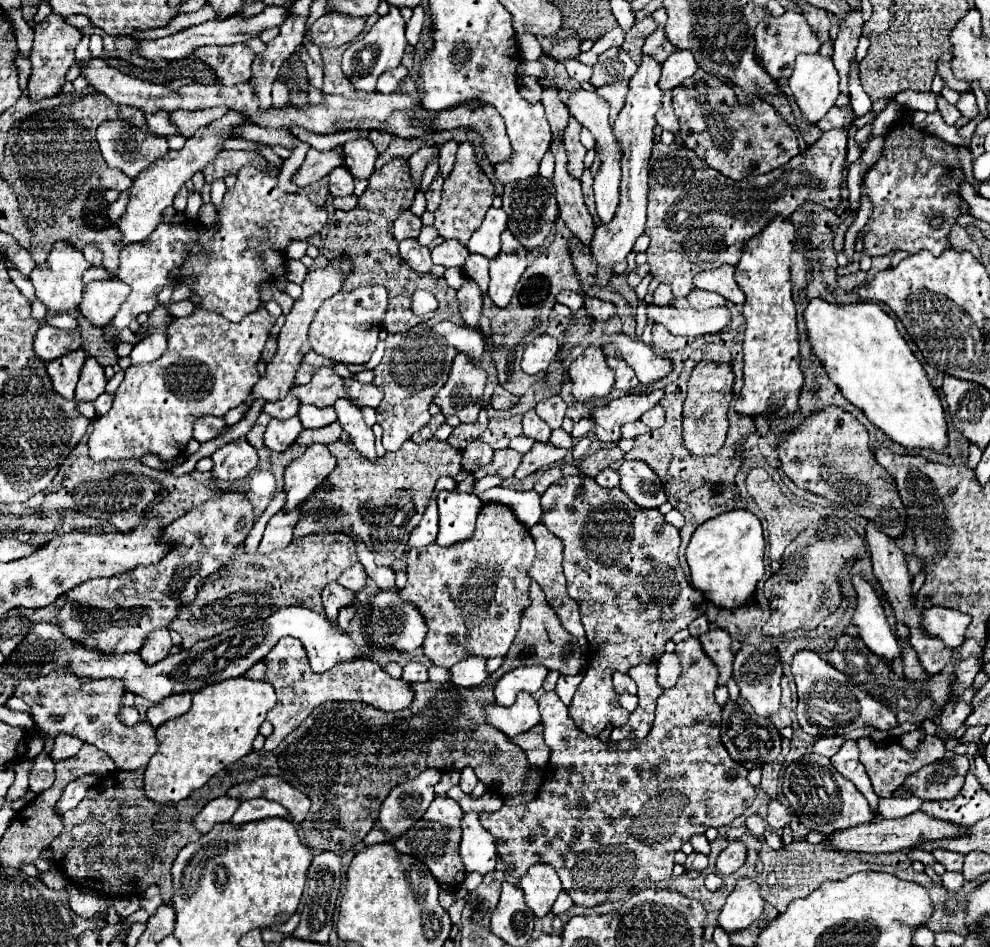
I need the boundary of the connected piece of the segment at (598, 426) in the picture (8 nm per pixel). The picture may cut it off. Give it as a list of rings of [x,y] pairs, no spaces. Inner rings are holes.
[[[655,390],[645,396],[621,396],[617,400],[611,400],[605,406],[595,408],[589,418],[595,422],[591,432],[601,440],[601,442],[619,442],[621,440],[621,426],[625,422],[639,420],[641,414],[651,410],[653,406],[659,404],[663,398],[663,390]]]

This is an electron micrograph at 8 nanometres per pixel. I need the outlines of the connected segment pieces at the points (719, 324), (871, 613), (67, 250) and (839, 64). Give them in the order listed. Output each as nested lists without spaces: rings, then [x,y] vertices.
[[[649,306],[647,318],[663,324],[675,336],[705,336],[717,334],[727,328],[731,322],[731,310],[727,306],[721,308],[707,308],[707,310],[691,310],[691,308],[673,308],[673,306]]]
[[[861,574],[851,576],[851,584],[857,590],[857,608],[851,618],[851,624],[859,630],[861,640],[873,654],[893,662],[901,656],[901,648],[887,622],[881,598]]]
[[[57,242],[57,244],[53,244],[53,250],[49,252],[49,256],[43,264],[47,264],[47,266],[37,266],[29,274],[29,278],[35,286],[37,298],[47,306],[49,312],[77,312],[77,304],[81,302],[81,294],[83,294],[81,276],[91,266],[91,264],[87,264],[83,252],[67,242]]]
[[[851,10],[843,24],[841,24],[841,32],[835,40],[835,52],[833,52],[833,62],[835,62],[835,68],[839,72],[839,78],[841,78],[841,92],[843,94],[849,94],[849,68],[851,68],[851,62],[853,62],[853,56],[855,56],[855,48],[857,48],[857,42],[861,38],[861,28],[863,28],[864,20],[861,18],[861,12],[855,12]]]

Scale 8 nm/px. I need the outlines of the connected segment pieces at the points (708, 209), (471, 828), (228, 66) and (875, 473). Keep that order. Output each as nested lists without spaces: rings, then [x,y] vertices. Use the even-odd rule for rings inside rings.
[[[847,128],[823,132],[823,136],[809,146],[805,152],[797,154],[783,168],[769,172],[769,186],[761,188],[757,176],[745,180],[731,180],[721,172],[707,166],[705,160],[699,160],[695,152],[681,144],[663,144],[655,142],[651,154],[651,176],[649,176],[649,206],[647,206],[647,224],[645,234],[651,238],[647,248],[647,262],[651,274],[661,282],[673,286],[673,296],[687,296],[693,286],[693,276],[703,270],[719,268],[723,264],[735,266],[743,254],[743,242],[759,234],[775,216],[789,218],[801,204],[817,202],[827,210],[835,210],[841,202],[841,184],[845,182],[845,156],[847,156]]]
[[[477,812],[463,814],[461,818],[461,858],[465,864],[467,872],[479,872],[487,874],[495,868],[497,862],[497,850],[495,850],[495,840],[489,832],[479,822]]]
[[[247,44],[231,46],[203,46],[195,50],[195,56],[215,70],[223,86],[247,82],[251,78],[251,64],[255,52]]]
[[[823,408],[811,414],[803,424],[779,438],[777,452],[783,472],[795,486],[873,520],[877,528],[891,538],[901,538],[905,534],[907,516],[897,484],[885,468],[879,468],[869,448],[867,428],[851,412],[843,408]]]

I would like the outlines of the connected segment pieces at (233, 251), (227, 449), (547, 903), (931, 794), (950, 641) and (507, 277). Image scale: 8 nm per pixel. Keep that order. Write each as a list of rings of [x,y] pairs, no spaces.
[[[245,164],[237,172],[237,182],[233,188],[225,192],[223,208],[217,210],[217,224],[207,228],[203,224],[195,222],[183,222],[183,224],[165,224],[161,222],[155,232],[145,240],[137,244],[129,244],[121,250],[121,262],[119,270],[115,274],[117,280],[131,286],[131,294],[121,304],[119,312],[113,318],[113,326],[117,330],[127,328],[141,312],[151,312],[151,308],[157,302],[157,294],[167,284],[183,284],[189,278],[195,280],[193,294],[201,298],[203,308],[211,308],[211,312],[219,312],[231,322],[243,320],[247,314],[255,312],[261,304],[261,292],[259,286],[263,282],[273,280],[273,270],[287,260],[287,246],[291,240],[307,240],[309,236],[321,232],[327,224],[327,210],[321,206],[315,206],[303,192],[285,192],[277,186],[277,176],[281,172],[281,166],[267,164],[267,166],[253,166]]]
[[[245,436],[217,448],[211,458],[215,462],[213,476],[219,480],[245,478],[259,464],[257,450],[245,440]]]
[[[535,864],[521,878],[519,888],[525,892],[525,902],[535,916],[543,918],[551,912],[551,906],[561,892],[561,880],[551,864]]]
[[[967,754],[953,756],[951,760],[949,758],[943,758],[943,760],[935,762],[935,764],[923,766],[917,774],[911,774],[905,780],[905,784],[909,786],[911,794],[915,794],[915,796],[919,796],[923,800],[945,800],[945,798],[953,798],[953,796],[959,794],[967,770],[969,770],[969,756]]]
[[[933,606],[923,610],[923,628],[929,636],[941,638],[949,648],[959,648],[965,642],[965,632],[971,616],[957,610]]]
[[[509,230],[501,234],[501,243],[499,256],[491,260],[491,282],[487,294],[495,306],[505,308],[511,302],[515,284],[525,272],[527,260],[525,260],[525,248]]]

